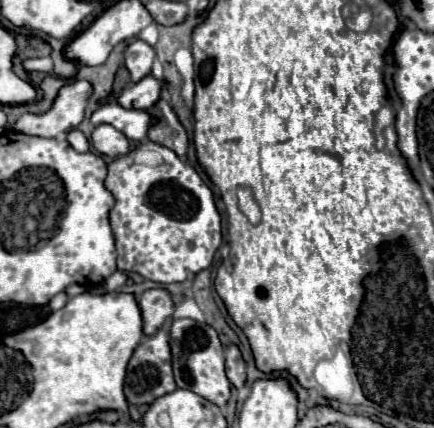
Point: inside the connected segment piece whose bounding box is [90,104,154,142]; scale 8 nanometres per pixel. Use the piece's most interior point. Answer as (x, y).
(134, 124)

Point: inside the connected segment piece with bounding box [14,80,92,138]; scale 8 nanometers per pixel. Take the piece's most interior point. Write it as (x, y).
(66, 113)

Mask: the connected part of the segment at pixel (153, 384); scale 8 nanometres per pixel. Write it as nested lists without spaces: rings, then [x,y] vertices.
[[[168,330],[156,332],[152,338],[144,338],[140,346],[134,350],[130,362],[128,362],[128,372],[126,372],[126,382],[124,382],[124,396],[130,406],[144,406],[152,404],[156,398],[174,392],[176,384],[172,378],[172,362],[170,362],[170,342],[168,342]]]

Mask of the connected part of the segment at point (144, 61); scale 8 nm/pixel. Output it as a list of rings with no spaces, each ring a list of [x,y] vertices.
[[[134,40],[124,48],[124,54],[126,54],[126,58],[124,58],[126,68],[130,70],[130,74],[136,74],[136,76],[132,76],[134,82],[138,82],[150,74],[150,66],[152,66],[156,54],[148,42]]]

